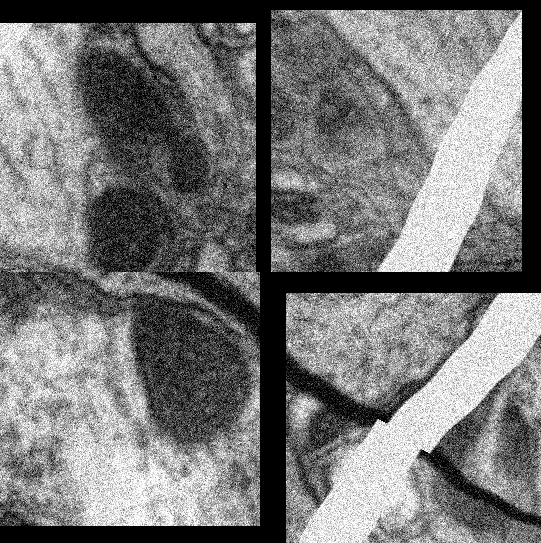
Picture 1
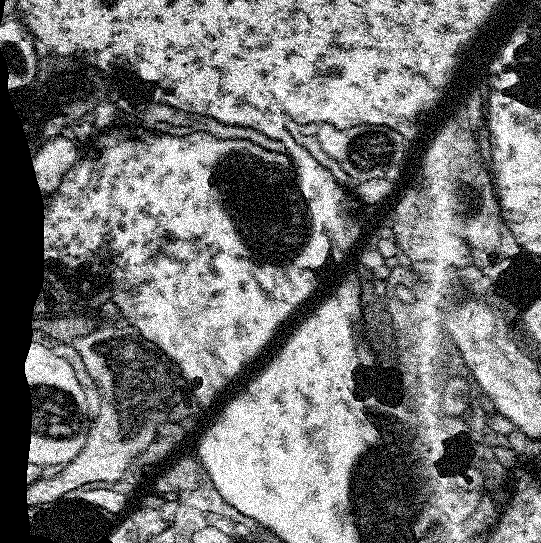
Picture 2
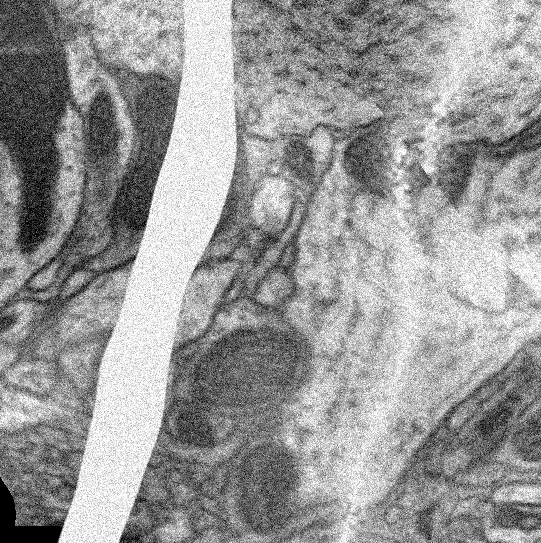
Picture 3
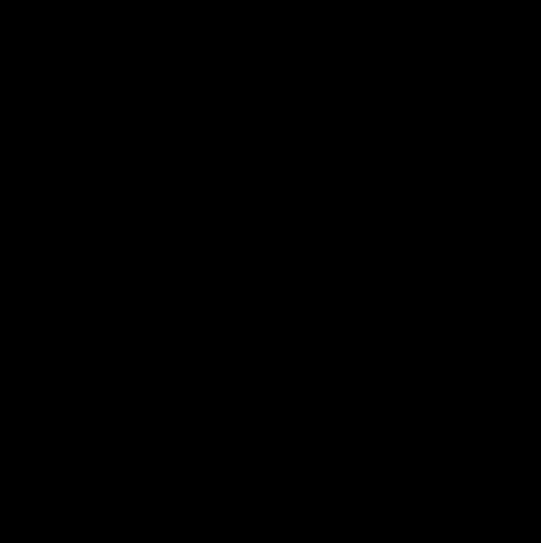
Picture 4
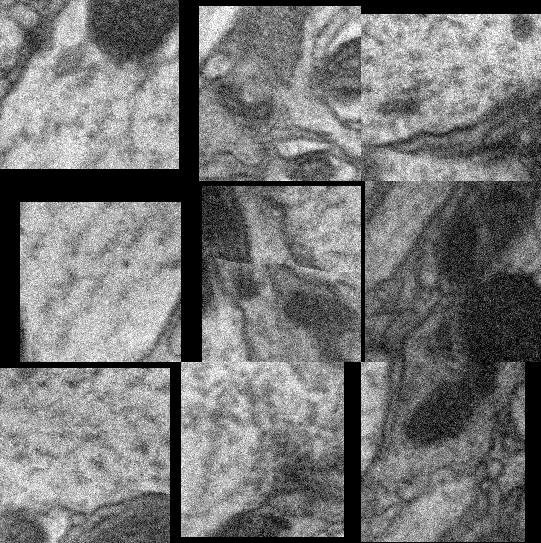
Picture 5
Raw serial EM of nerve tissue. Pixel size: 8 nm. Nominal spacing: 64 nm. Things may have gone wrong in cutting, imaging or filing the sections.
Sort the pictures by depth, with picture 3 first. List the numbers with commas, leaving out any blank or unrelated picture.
3, 1, 5, 2

